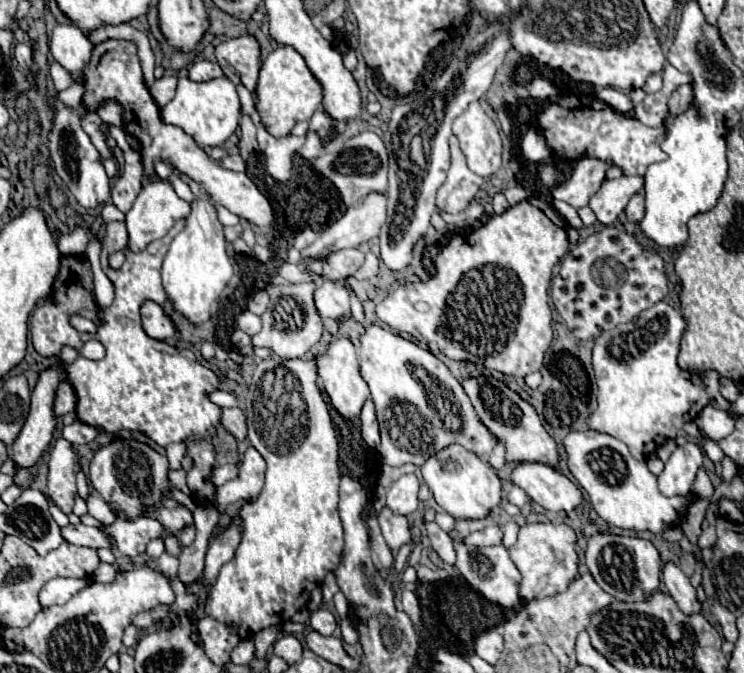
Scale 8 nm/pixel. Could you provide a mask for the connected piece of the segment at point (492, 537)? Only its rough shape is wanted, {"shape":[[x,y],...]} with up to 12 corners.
{"shape":[[490,524],[472,532],[466,542],[474,546],[494,546],[502,542],[502,528]]}

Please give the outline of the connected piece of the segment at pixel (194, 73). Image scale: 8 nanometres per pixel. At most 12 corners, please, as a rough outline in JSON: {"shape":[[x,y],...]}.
{"shape":[[198,60],[190,66],[188,78],[206,82],[222,76],[218,62]]}

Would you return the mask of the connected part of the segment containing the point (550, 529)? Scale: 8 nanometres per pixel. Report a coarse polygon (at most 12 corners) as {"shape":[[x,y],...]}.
{"shape":[[526,524],[510,558],[520,596],[546,598],[578,572],[566,524]]}

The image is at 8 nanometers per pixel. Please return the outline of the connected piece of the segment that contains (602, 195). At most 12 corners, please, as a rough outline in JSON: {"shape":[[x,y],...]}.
{"shape":[[642,176],[606,180],[590,198],[604,226],[614,224],[642,188]]}

